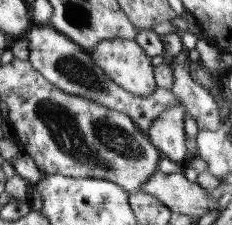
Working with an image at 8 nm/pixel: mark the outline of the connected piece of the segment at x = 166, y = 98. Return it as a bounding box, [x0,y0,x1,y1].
[22,25,179,134]

